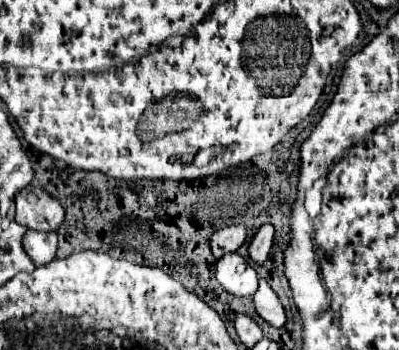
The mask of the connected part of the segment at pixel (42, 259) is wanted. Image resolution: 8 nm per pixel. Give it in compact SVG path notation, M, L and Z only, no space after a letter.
M28 229L24 239L24 251L34 261L36 267L48 265L56 257L56 233L54 231L32 231Z

